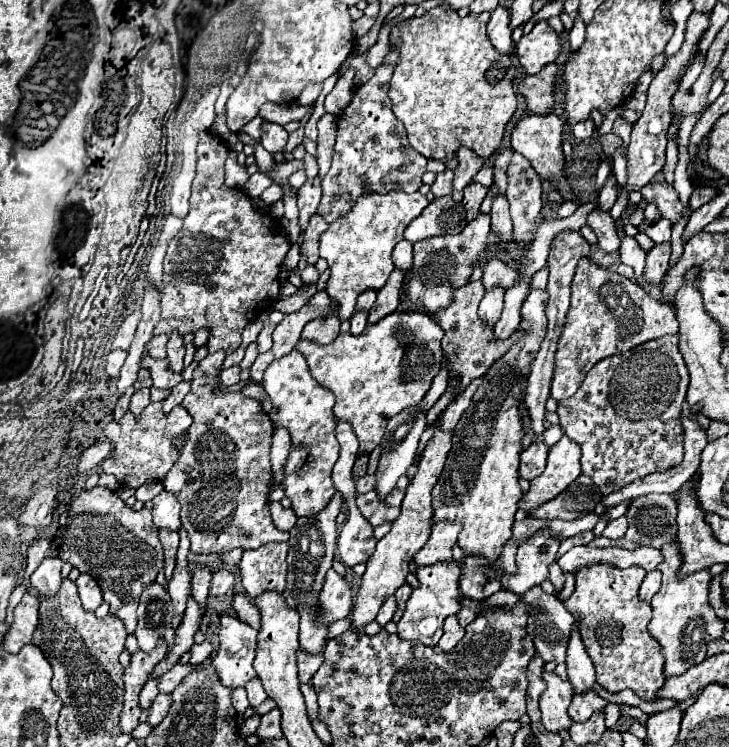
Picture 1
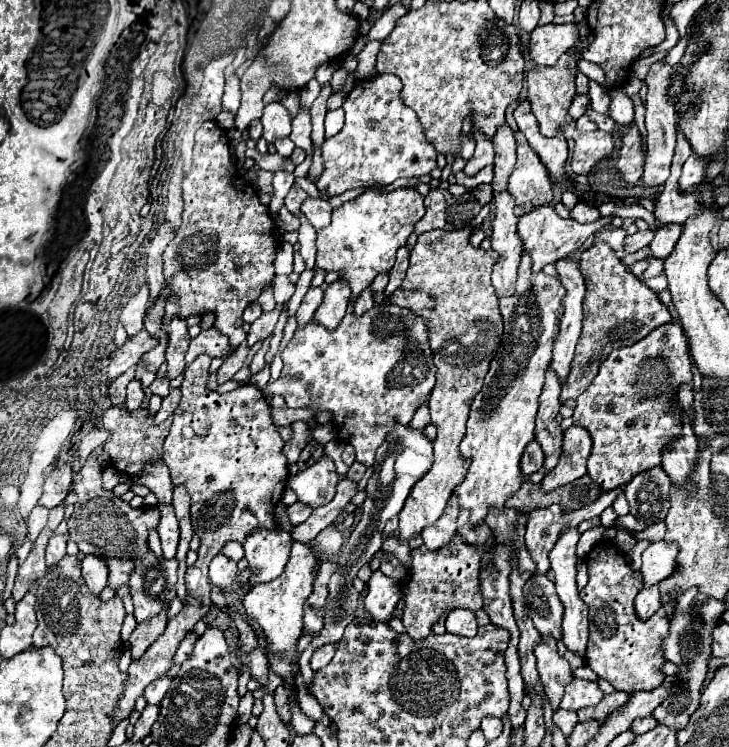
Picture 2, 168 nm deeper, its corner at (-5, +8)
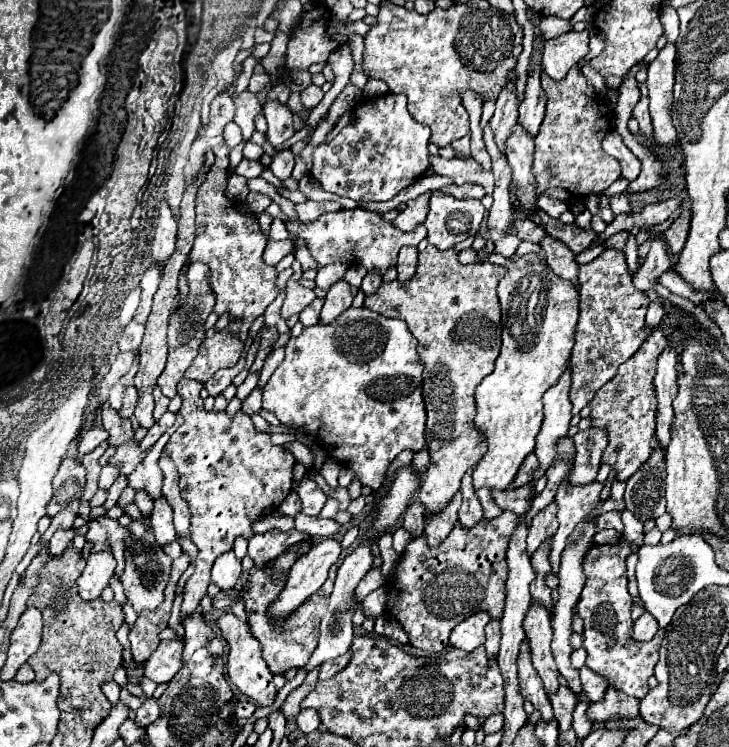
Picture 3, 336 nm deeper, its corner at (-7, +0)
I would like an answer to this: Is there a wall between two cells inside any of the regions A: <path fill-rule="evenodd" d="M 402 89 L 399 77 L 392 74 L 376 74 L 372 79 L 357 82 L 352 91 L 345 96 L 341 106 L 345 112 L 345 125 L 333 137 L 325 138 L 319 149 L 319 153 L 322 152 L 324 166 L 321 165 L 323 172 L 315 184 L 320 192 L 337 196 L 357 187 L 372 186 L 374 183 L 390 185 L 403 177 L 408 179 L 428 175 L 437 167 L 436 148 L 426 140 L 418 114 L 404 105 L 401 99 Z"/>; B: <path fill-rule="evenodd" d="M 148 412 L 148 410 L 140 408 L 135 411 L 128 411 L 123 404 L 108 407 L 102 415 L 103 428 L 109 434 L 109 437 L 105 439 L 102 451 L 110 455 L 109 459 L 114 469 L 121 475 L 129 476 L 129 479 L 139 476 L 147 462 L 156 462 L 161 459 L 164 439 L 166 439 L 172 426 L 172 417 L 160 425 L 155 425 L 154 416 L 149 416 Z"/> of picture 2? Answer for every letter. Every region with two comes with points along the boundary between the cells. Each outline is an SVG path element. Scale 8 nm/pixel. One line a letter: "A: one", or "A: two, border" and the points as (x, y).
A: one
B: one

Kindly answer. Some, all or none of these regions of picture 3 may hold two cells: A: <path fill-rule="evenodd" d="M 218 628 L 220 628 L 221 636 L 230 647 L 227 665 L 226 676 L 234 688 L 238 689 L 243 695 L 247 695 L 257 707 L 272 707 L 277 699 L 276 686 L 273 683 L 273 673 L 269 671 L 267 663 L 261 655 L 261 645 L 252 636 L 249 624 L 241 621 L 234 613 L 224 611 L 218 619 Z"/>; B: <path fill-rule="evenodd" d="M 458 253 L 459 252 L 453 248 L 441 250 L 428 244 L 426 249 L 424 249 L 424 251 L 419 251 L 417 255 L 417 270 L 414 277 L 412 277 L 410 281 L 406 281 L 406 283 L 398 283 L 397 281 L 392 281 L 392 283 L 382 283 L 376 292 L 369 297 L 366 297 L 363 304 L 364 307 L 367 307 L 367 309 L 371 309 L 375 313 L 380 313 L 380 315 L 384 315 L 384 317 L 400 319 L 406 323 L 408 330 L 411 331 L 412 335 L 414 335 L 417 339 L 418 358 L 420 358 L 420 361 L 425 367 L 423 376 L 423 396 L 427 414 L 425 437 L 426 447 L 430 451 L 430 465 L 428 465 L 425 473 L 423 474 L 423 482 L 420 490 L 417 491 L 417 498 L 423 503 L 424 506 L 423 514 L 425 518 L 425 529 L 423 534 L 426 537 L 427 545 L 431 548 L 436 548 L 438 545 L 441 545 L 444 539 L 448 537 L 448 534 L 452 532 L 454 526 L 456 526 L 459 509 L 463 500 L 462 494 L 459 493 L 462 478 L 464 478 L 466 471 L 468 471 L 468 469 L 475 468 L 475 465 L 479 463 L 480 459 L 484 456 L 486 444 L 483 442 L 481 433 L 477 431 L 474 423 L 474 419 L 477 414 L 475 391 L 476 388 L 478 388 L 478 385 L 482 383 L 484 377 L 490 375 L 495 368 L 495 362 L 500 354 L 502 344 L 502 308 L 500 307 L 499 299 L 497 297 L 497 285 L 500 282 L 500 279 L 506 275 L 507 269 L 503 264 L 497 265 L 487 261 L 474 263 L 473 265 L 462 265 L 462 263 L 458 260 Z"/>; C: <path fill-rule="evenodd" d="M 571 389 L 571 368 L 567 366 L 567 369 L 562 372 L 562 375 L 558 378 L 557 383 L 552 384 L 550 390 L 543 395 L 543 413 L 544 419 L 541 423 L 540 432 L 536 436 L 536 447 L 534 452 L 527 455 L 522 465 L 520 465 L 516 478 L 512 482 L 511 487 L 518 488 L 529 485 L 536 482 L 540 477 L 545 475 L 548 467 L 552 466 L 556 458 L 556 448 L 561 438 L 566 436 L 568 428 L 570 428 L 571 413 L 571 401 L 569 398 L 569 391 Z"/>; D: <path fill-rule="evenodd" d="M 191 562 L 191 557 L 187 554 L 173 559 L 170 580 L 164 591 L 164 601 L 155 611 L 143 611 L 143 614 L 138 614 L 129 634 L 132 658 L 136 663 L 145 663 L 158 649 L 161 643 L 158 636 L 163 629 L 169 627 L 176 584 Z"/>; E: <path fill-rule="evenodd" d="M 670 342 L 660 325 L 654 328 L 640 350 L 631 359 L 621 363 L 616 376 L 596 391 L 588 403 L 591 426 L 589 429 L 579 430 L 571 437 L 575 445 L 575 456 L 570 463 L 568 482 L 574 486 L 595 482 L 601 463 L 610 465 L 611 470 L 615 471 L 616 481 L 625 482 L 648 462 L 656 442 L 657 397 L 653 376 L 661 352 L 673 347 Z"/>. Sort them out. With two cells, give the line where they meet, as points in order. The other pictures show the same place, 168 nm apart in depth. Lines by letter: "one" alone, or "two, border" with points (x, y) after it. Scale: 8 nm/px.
A: one
B: two, border (458, 492), (449, 500), (444, 508), (436, 513), (431, 513), (425, 518)
C: two, border (533, 453), (536, 455), (539, 463), (539, 466), (532, 473), (533, 482)
D: one
E: two, border (591, 426), (602, 428), (607, 433), (607, 444), (602, 451), (601, 462)

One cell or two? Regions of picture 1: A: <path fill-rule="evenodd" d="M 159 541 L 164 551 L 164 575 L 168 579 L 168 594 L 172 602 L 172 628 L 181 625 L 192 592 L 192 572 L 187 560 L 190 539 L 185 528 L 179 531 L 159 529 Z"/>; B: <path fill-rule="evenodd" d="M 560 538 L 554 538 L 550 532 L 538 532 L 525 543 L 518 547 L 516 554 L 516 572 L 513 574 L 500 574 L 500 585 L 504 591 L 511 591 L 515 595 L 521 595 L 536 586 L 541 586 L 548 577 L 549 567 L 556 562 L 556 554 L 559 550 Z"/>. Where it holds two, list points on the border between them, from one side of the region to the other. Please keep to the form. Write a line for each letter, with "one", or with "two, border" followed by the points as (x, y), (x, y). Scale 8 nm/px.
A: two, border (178, 532), (179, 544), (175, 553), (175, 565), (172, 575), (168, 580)
B: one

